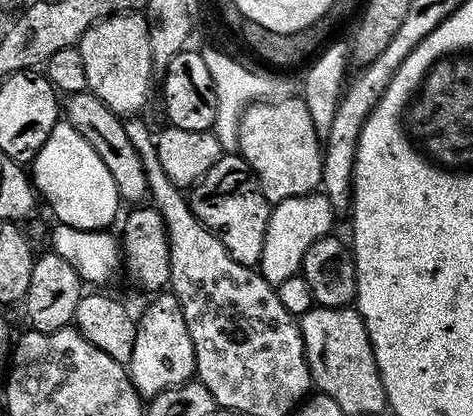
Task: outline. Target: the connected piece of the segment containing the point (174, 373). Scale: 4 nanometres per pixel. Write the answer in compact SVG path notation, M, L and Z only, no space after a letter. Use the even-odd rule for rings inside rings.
M159 292L138 315L135 327L137 340L133 340L133 356L129 363L131 383L140 398L150 400L171 386L192 381L196 373L193 341L185 324L178 298L171 292Z

